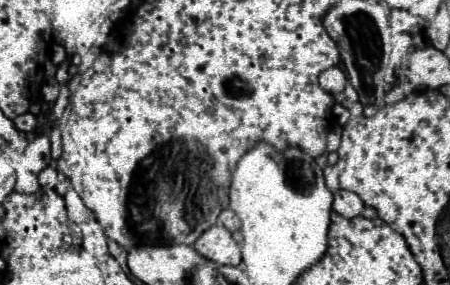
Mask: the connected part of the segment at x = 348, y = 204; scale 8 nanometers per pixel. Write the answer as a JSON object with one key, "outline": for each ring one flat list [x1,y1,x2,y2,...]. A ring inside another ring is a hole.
{"outline":[[336,191,334,193,334,205,332,205,334,213,338,213,346,219,354,219,360,215,362,207,364,207,362,199,356,193,352,193,352,191]]}

